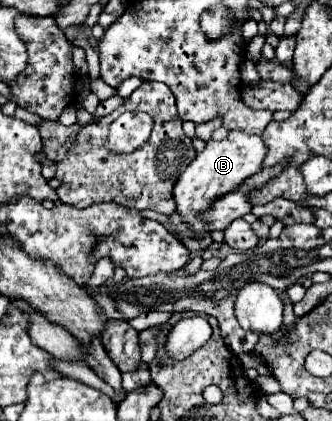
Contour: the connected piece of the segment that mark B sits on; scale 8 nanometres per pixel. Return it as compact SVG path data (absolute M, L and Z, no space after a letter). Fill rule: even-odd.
M233 129L229 131L225 141L207 141L205 149L191 161L185 173L181 173L173 189L173 197L177 201L177 213L181 213L185 223L189 223L189 227L197 233L197 239L207 235L203 231L203 221L197 219L197 213L205 211L223 193L237 189L237 185L241 185L241 181L245 181L253 173L259 173L265 155L267 155L267 145L263 141L263 135L251 135L241 129Z

